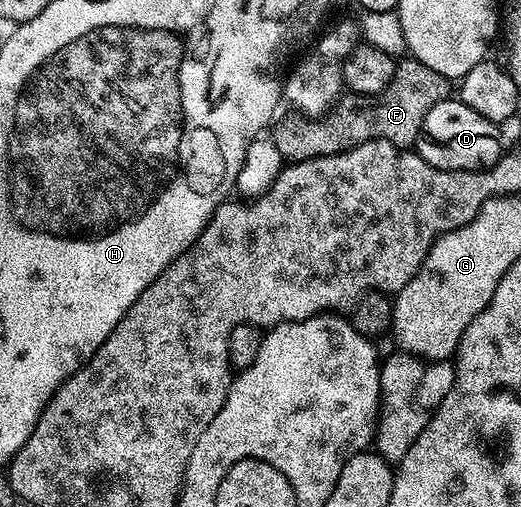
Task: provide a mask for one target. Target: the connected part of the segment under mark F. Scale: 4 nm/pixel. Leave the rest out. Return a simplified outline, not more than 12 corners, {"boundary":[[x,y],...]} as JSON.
{"boundary":[[404,59],[372,97],[293,112],[270,138],[288,163],[367,141],[412,147],[449,78]]}

